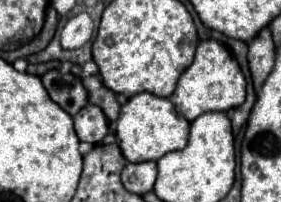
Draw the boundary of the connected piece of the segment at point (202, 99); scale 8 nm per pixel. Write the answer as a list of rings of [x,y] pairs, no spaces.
[[[206,39],[198,43],[194,63],[180,75],[176,91],[170,95],[176,111],[182,113],[188,121],[194,121],[198,115],[208,111],[228,111],[244,103],[246,97],[246,79],[240,71],[238,61],[230,51],[216,39]]]

